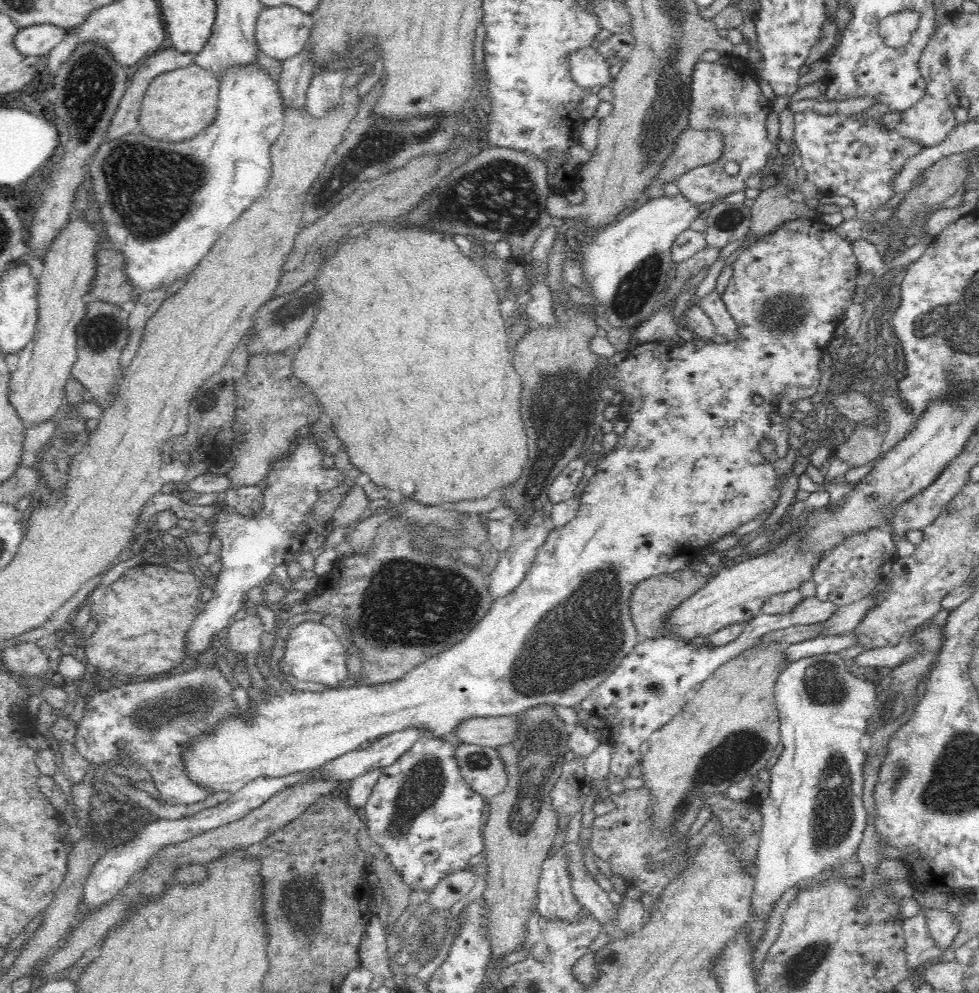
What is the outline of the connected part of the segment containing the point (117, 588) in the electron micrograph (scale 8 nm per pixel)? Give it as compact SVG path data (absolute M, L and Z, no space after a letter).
M144 562L140 565L136 565L134 567L130 567L122 573L122 576L114 582L114 584L110 584L110 586L98 586L94 589L84 600L82 605L79 606L81 608L84 604L90 606L92 608L92 618L98 622L98 632L94 632L92 634L92 638L86 642L86 646L82 651L82 658L85 662L88 663L91 671L99 671L102 673L106 673L109 676L116 676L116 674L123 675L128 674L129 676L147 676L148 678L156 677L158 674L162 674L162 672L167 671L176 671L179 669L179 665L182 661L186 659L186 650L185 650L185 634L186 631L189 630L190 625L196 620L196 617L199 615L199 612L202 610L204 602L201 599L200 593L200 583L198 577L196 577L190 570L186 570L184 572L179 572L168 565L156 565Z

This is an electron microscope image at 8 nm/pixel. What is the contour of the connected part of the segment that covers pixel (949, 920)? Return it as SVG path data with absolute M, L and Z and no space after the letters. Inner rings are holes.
M921 907L920 912L925 915L930 939L934 939L936 947L940 947L942 952L946 952L948 956L951 952L954 937L960 932L958 923L954 923L954 915L947 910L937 910L929 907Z

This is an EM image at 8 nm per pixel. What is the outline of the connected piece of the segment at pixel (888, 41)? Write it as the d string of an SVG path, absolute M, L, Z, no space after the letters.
M902 11L885 16L878 24L877 38L890 48L906 46L919 26L916 11Z

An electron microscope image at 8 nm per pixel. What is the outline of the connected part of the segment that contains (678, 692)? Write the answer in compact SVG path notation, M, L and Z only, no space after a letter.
M806 597L791 611L777 615L758 614L742 631L742 634L722 646L702 645L701 648L676 639L660 635L653 639L639 640L630 654L580 702L580 708L604 718L608 729L608 741L612 742L610 758L611 774L628 777L630 768L641 760L640 744L646 742L653 732L671 721L688 702L689 690L706 680L716 668L742 655L745 650L757 644L758 638L770 631L790 628L796 624L817 624L828 620L839 605L822 602L816 597Z

